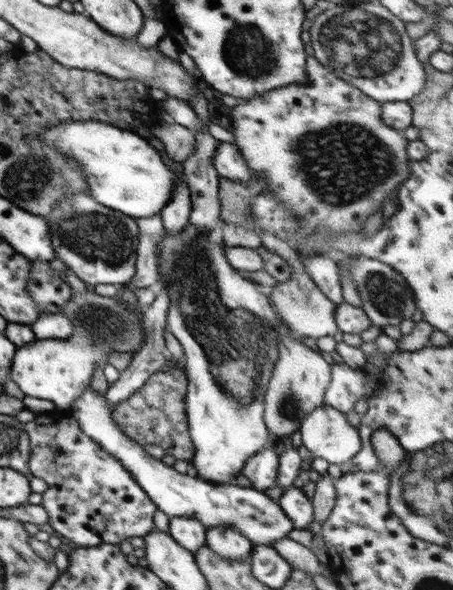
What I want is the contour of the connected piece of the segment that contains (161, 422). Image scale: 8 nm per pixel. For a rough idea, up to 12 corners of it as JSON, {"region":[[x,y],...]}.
{"region":[[186,372],[153,373],[112,410],[138,444],[191,462]]}

